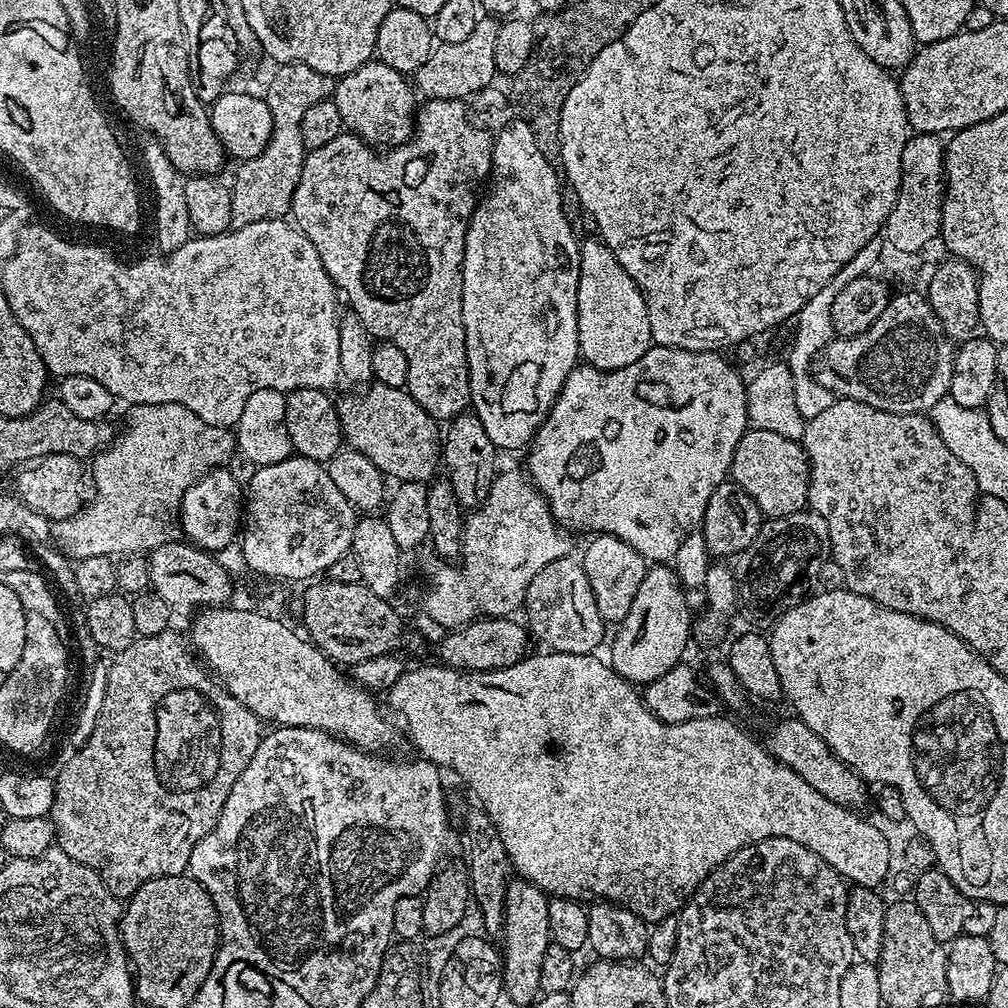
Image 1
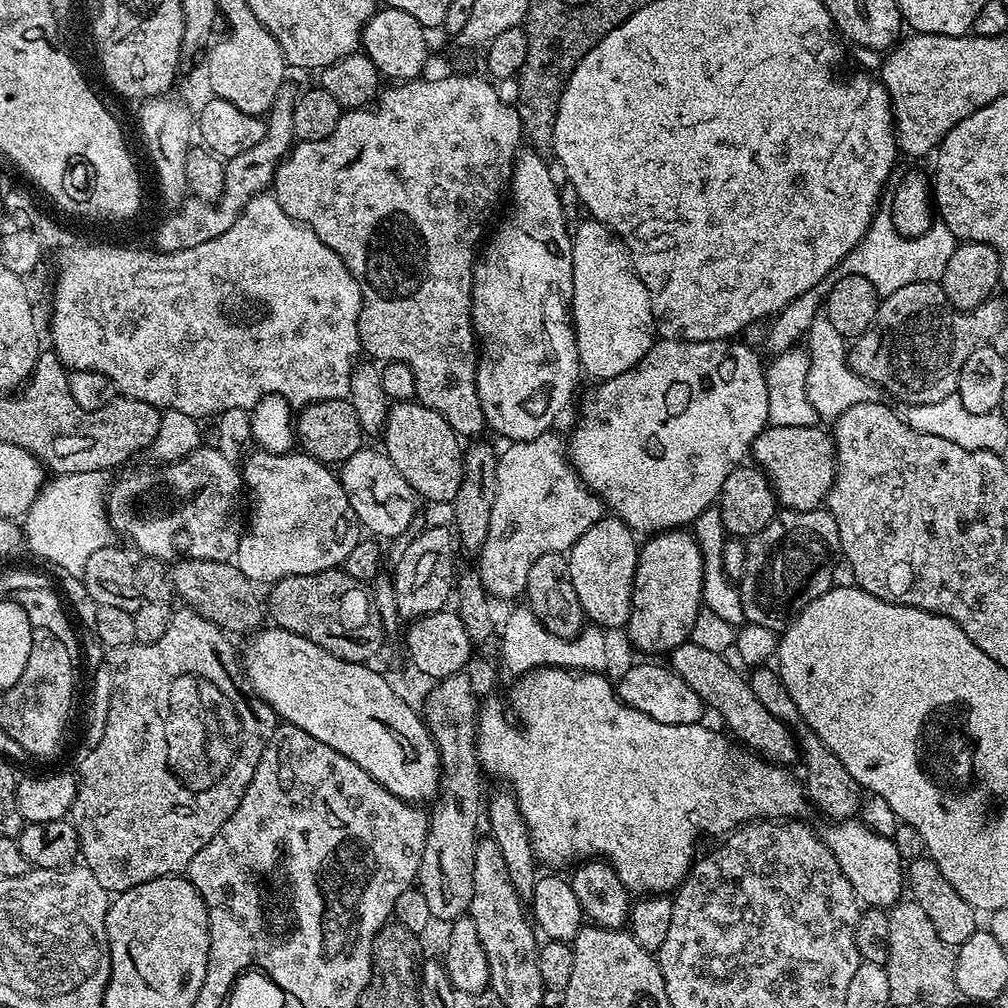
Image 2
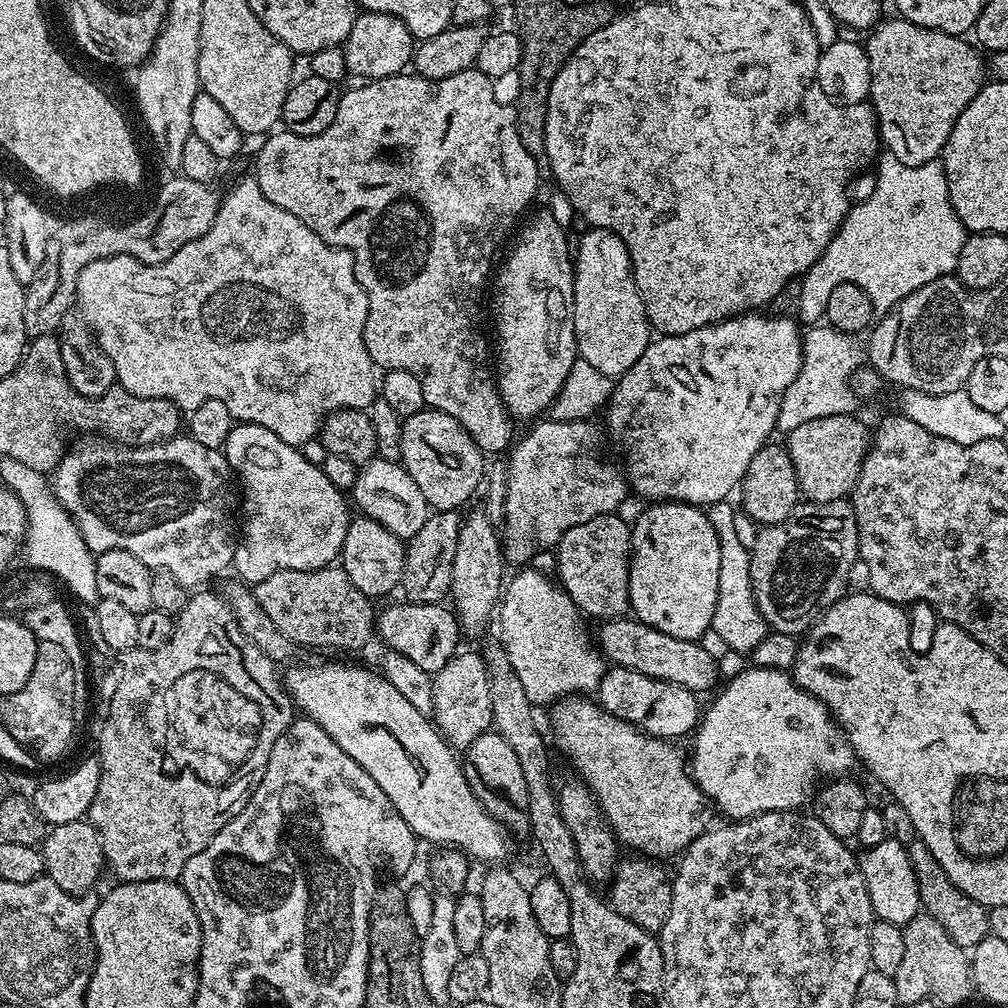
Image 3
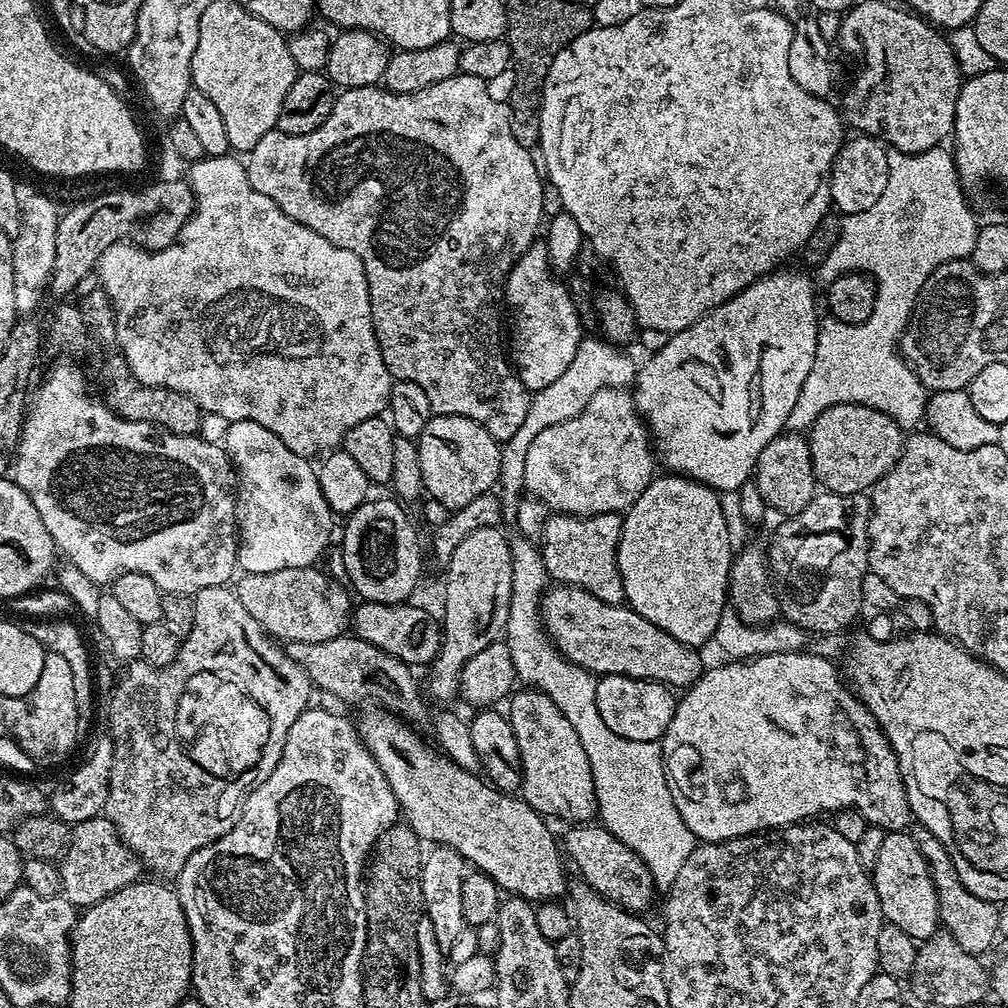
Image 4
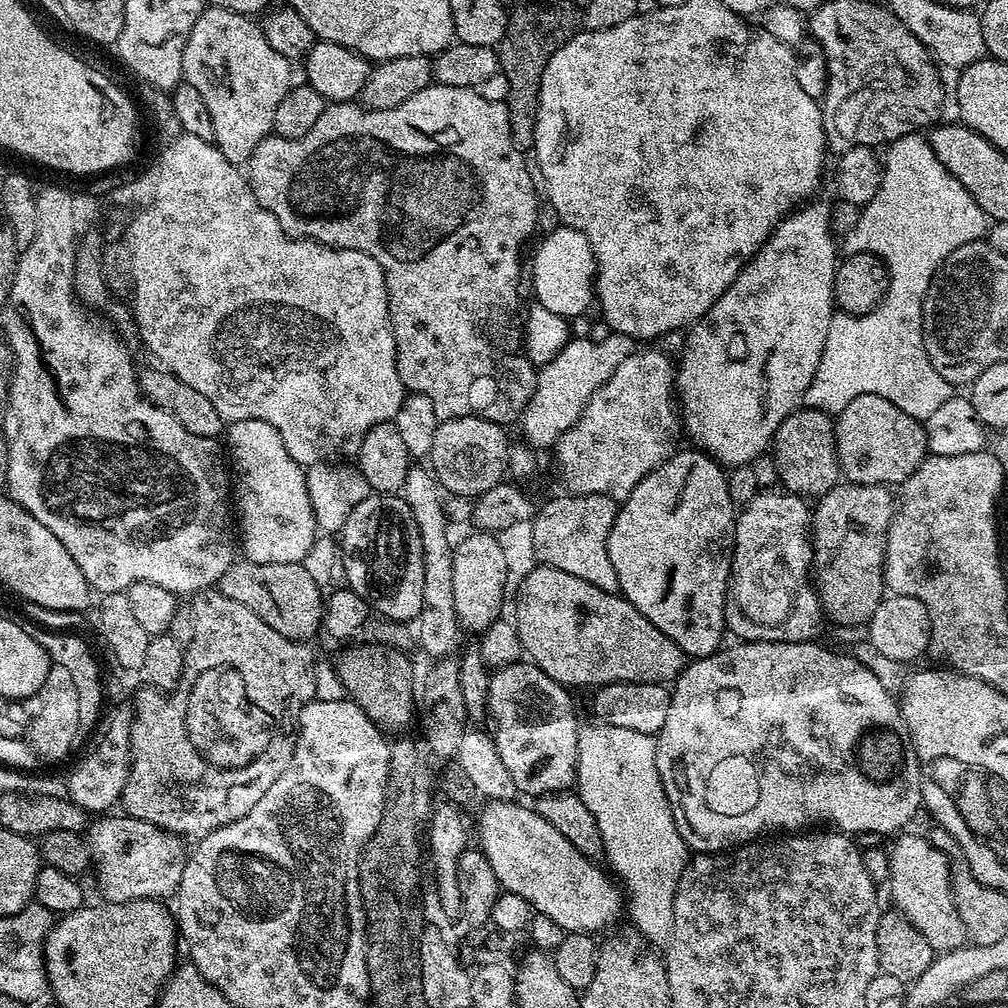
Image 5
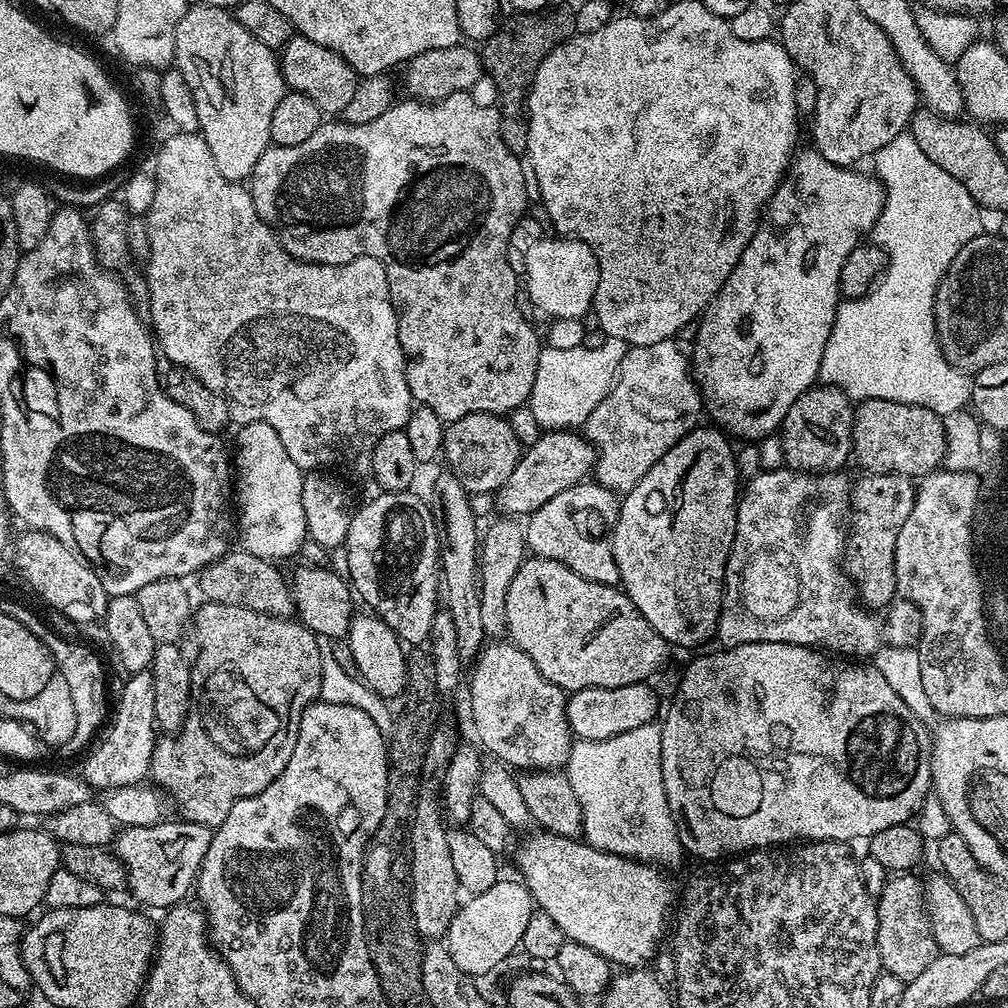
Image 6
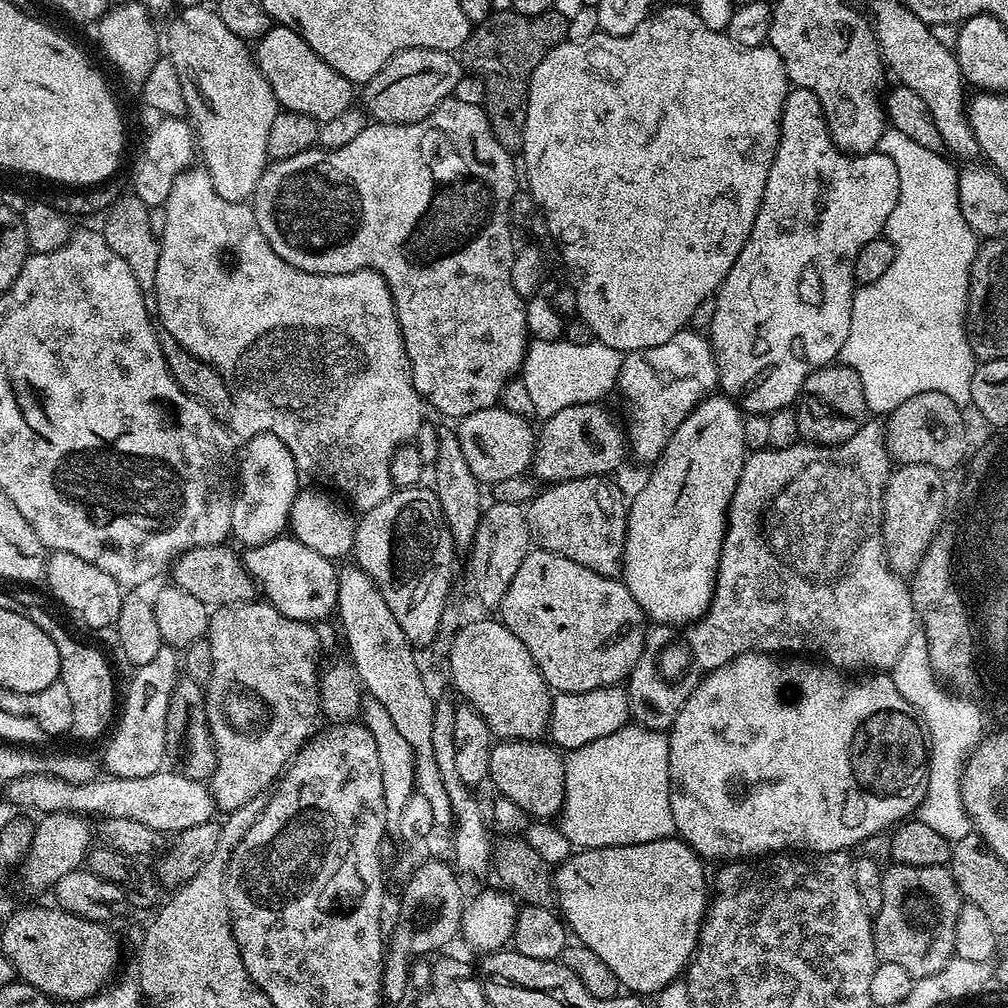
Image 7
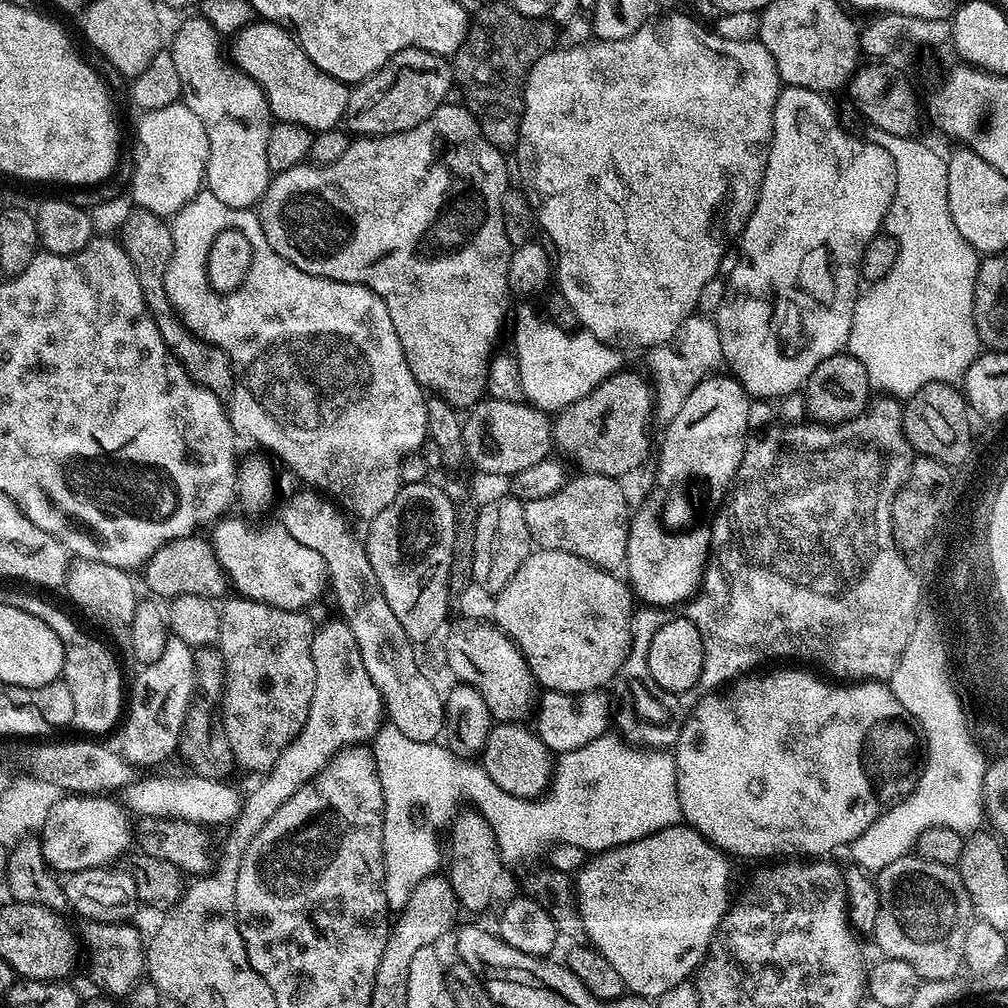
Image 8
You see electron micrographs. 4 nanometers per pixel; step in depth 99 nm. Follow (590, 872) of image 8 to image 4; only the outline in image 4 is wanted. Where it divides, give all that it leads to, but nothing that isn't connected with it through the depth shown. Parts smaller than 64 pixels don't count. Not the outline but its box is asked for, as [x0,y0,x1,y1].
[358,710,565,902]

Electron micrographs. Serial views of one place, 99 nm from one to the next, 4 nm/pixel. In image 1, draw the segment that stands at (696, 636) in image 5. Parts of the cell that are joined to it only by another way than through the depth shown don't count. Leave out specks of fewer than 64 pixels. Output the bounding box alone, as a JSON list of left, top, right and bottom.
[612,566,694,686]

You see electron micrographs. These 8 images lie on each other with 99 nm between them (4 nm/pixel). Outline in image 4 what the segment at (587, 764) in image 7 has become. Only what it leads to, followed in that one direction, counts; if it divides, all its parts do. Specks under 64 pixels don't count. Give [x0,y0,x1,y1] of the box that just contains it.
[506,539,698,890]

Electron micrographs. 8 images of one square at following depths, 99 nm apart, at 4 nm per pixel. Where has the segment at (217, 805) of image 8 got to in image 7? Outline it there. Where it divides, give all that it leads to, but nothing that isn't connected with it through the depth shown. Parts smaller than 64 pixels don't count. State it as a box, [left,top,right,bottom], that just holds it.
[6,770,214,834]

